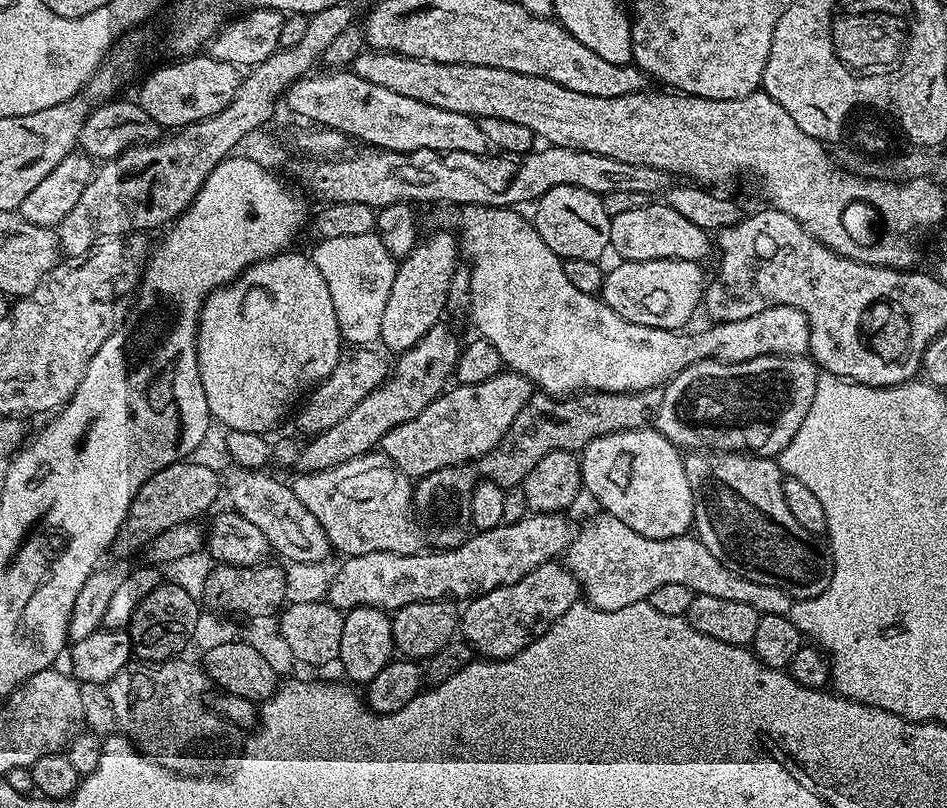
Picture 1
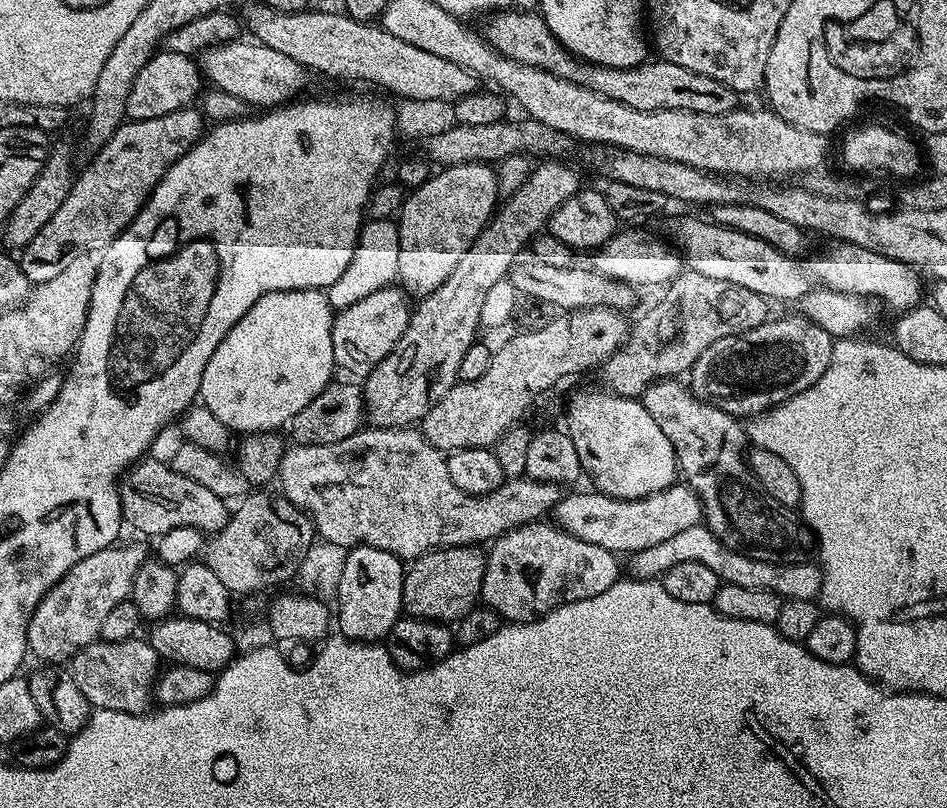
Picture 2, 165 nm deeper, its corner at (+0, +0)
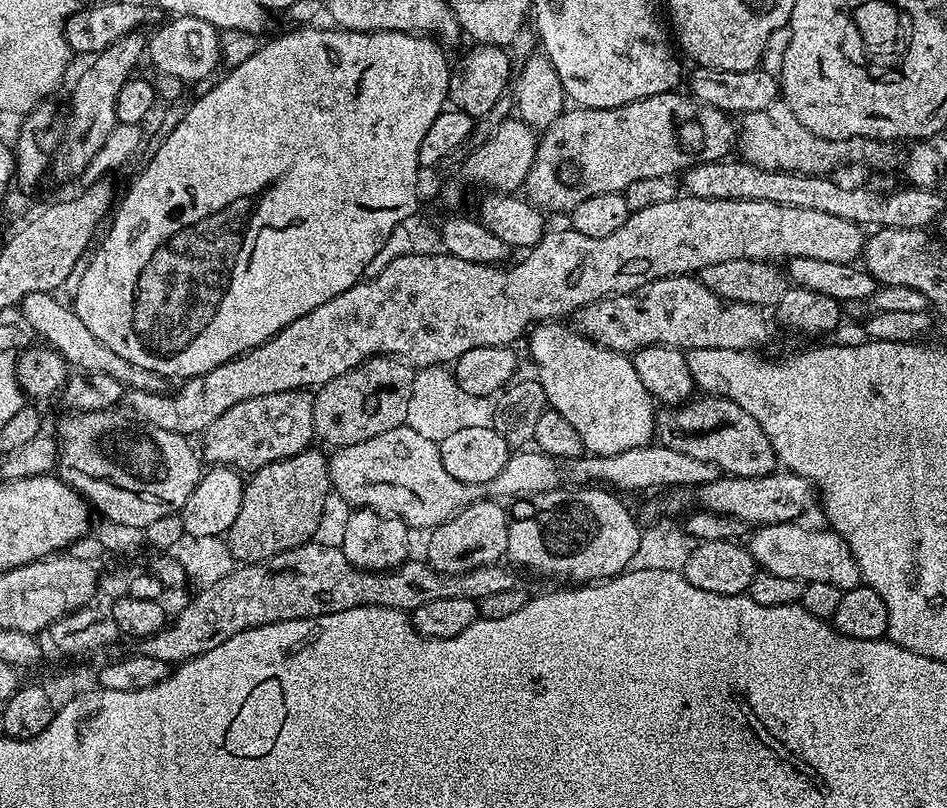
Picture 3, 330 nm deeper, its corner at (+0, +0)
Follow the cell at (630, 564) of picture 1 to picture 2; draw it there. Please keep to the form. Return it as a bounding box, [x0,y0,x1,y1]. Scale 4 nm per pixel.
[631,523,821,601]

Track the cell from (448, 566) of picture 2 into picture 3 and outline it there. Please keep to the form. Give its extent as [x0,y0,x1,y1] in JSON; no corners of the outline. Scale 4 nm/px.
[426,498,509,576]

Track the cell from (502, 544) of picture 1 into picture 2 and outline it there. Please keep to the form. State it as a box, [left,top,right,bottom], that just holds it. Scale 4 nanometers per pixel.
[554,482,704,554]

